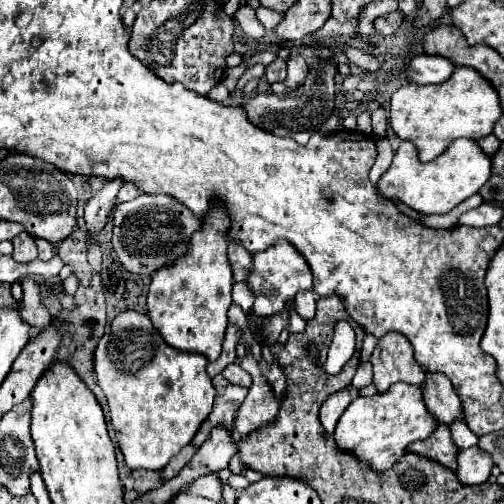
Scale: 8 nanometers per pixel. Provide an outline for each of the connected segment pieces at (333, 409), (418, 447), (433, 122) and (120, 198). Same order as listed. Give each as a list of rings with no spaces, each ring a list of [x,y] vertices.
[[[345,387],[343,391],[333,393],[333,395],[323,403],[323,407],[321,407],[321,411],[319,411],[319,419],[321,419],[321,423],[323,423],[323,427],[325,427],[327,433],[333,433],[333,431],[335,431],[335,423],[339,421],[343,409],[345,409],[351,401],[355,401],[357,397],[359,397],[359,389],[355,389],[355,387]]]
[[[439,425],[437,431],[433,433],[433,437],[427,437],[423,441],[415,441],[413,445],[409,445],[409,451],[425,455],[425,457],[445,465],[447,469],[453,469],[453,471],[457,469],[459,449],[455,447],[455,443],[451,439],[449,425]]]
[[[455,67],[453,75],[443,83],[421,87],[409,83],[399,87],[391,95],[389,121],[399,139],[417,145],[419,159],[425,163],[437,159],[459,137],[481,139],[491,135],[501,115],[503,109],[493,85],[473,69]]]
[[[125,183],[123,187],[121,187],[121,191],[119,191],[119,195],[117,195],[117,203],[125,203],[125,201],[131,201],[131,199],[135,199],[135,197],[139,197],[139,195],[143,195],[143,191],[137,187],[137,185],[129,185],[129,183]]]

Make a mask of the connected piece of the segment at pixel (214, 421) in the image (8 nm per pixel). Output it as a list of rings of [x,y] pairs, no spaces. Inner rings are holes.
[[[223,375],[213,377],[213,385],[215,385],[215,389],[217,389],[215,405],[213,405],[211,415],[203,421],[203,425],[199,427],[197,435],[195,435],[193,441],[191,441],[191,445],[193,445],[195,449],[207,439],[207,435],[211,433],[213,427],[223,425],[223,427],[229,429],[229,431],[233,429],[235,411],[237,411],[237,407],[243,403],[243,399],[245,399],[245,395],[247,395],[247,389],[245,389],[245,387],[231,385],[229,381],[225,381]]]

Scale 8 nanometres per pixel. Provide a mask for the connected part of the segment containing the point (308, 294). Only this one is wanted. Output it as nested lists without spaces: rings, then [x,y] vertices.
[[[301,291],[295,295],[295,309],[303,319],[313,319],[315,315],[315,301],[317,295],[313,295],[313,291]]]

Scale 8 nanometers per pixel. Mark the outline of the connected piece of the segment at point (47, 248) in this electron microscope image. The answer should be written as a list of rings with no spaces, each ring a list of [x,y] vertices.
[[[35,237],[35,245],[38,249],[38,258],[41,260],[48,261],[56,255],[55,247],[41,237]]]

